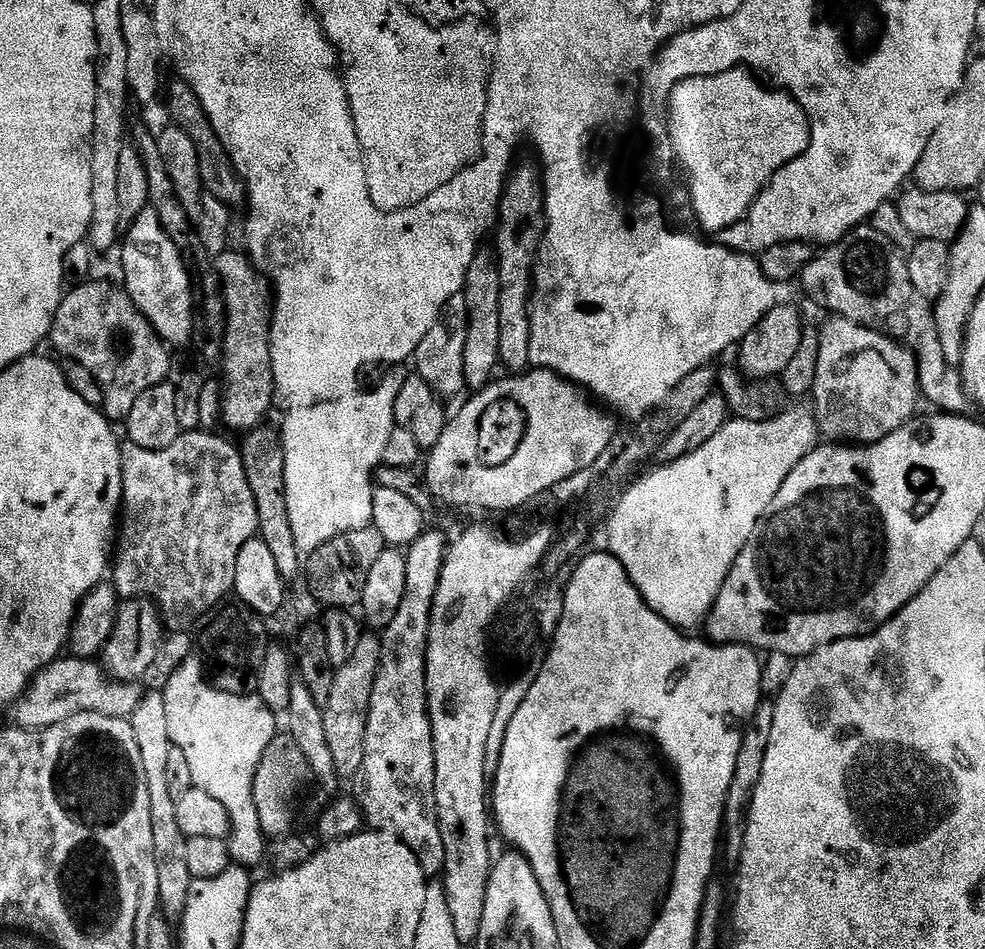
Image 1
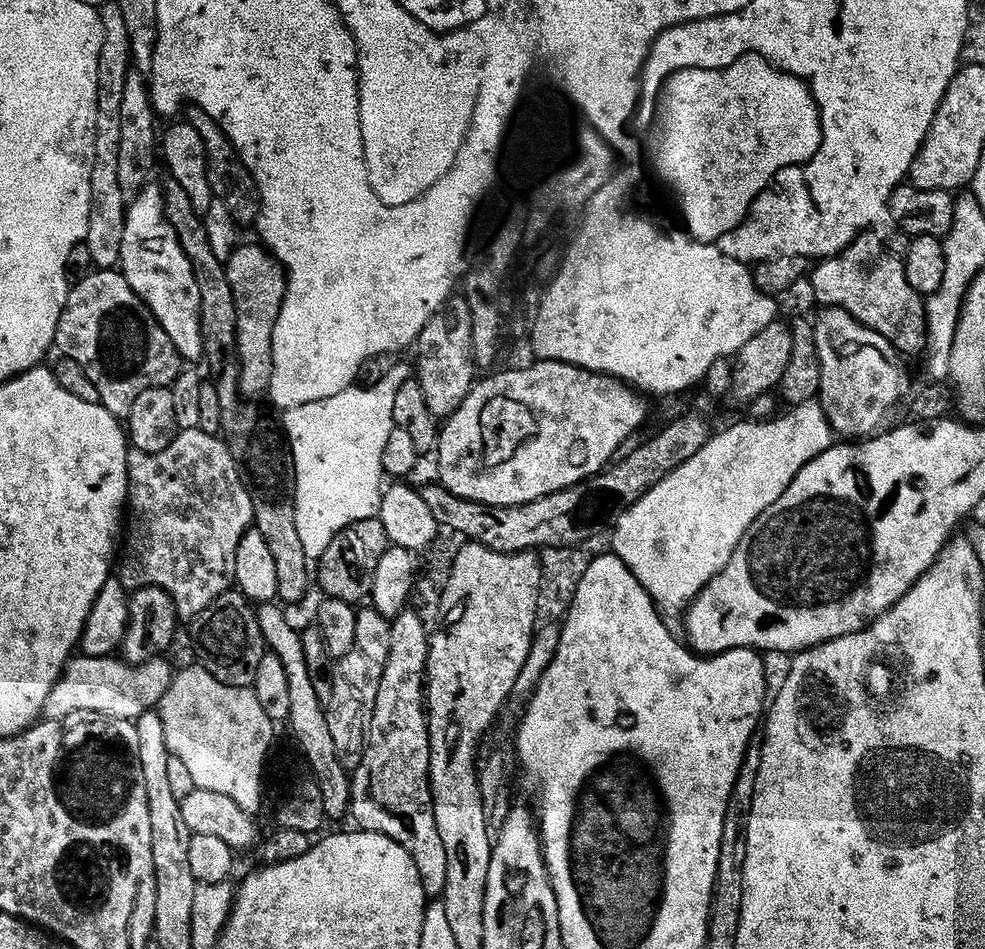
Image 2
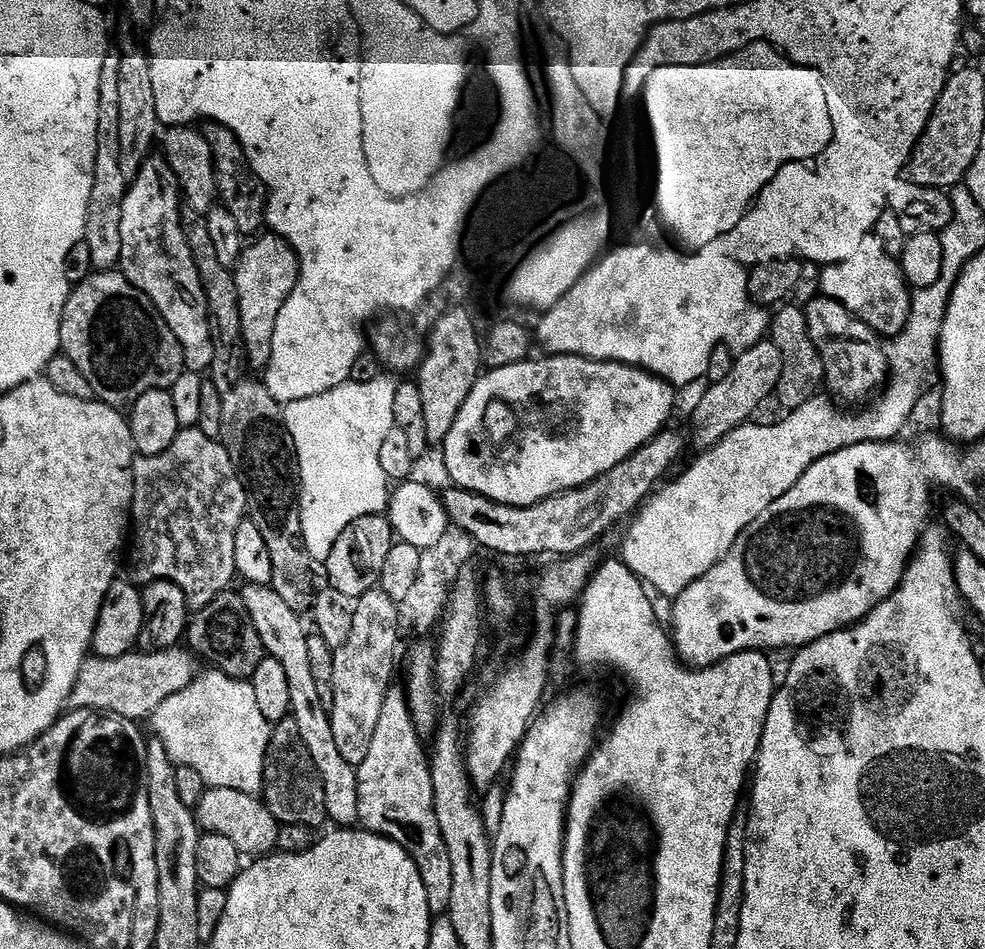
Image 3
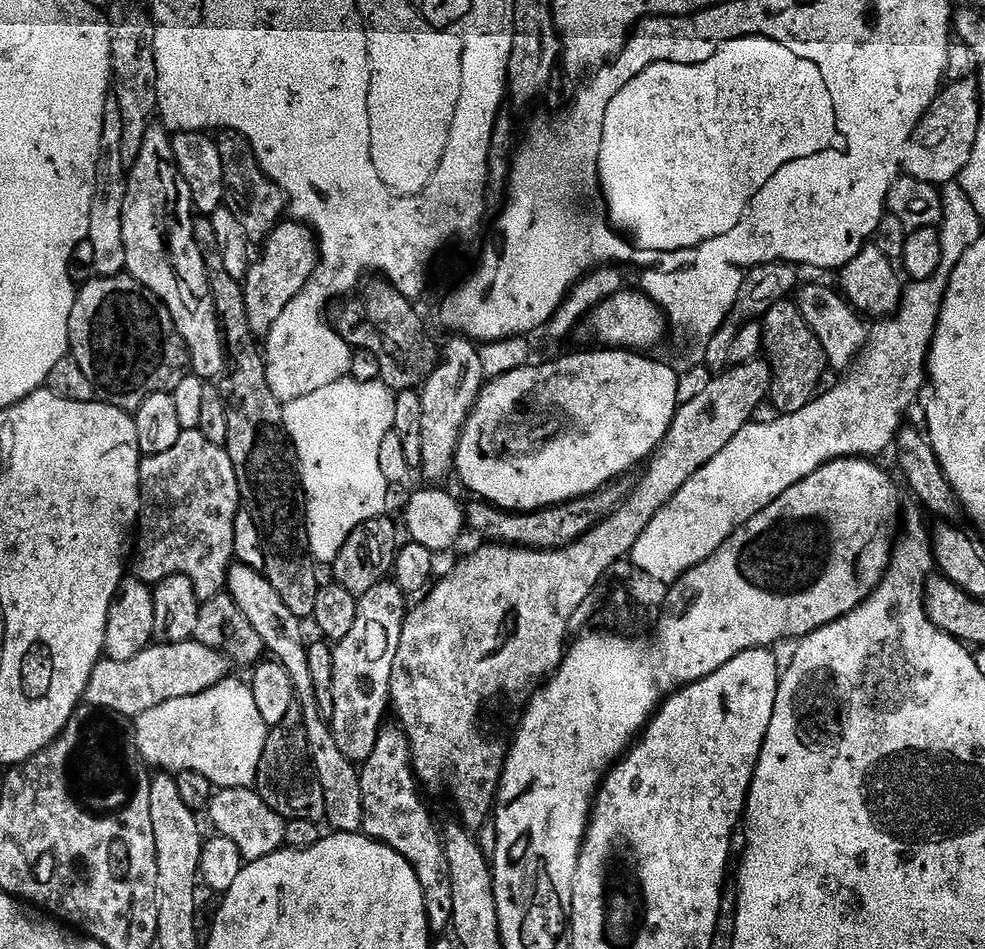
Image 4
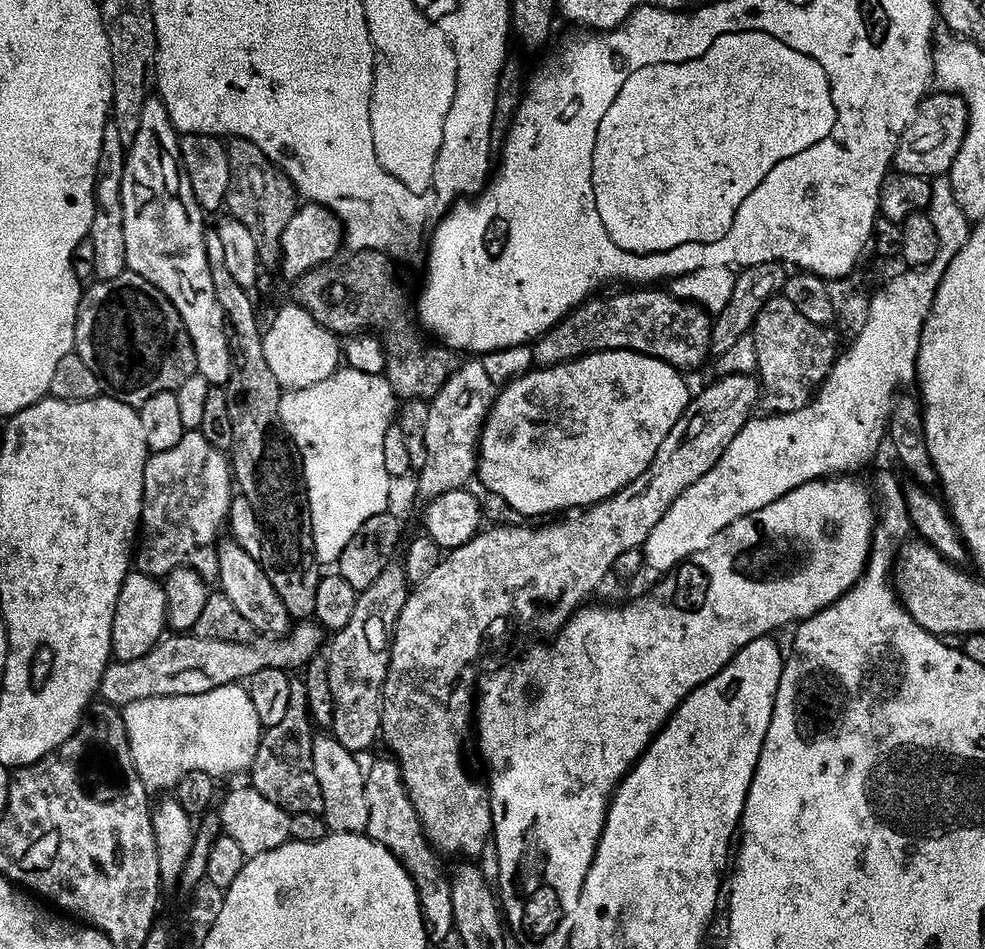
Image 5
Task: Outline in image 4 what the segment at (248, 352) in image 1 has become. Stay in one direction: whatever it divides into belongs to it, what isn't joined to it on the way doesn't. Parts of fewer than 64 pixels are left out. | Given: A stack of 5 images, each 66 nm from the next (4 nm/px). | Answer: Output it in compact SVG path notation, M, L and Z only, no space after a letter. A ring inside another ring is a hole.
M288 218L277 224L267 240L263 241L262 248L264 248L264 253L261 256L259 253L253 259L252 266L242 281L246 298L246 319L250 321L250 330L257 338L267 337L274 322L278 322L279 316L282 315L282 310L290 306L292 299L304 289L306 282L314 274L318 263L318 237L309 225Z

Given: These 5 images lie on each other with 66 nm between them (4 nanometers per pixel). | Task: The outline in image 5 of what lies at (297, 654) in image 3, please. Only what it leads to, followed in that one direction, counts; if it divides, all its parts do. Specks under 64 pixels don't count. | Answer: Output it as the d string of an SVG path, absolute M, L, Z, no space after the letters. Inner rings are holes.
M228 538L220 545L218 568L220 578L219 591L223 592L230 602L234 602L235 608L245 616L246 622L256 628L257 633L264 638L283 638L292 631L294 618L286 610L286 602L278 598L278 590L274 590L274 582L266 574L263 564L259 560L250 558L242 546ZM320 734L312 741L314 746L314 774L318 774L318 786L322 786L324 820L333 833L367 833L370 822L370 806L366 794L366 768L360 765L357 753L346 750L336 741L335 735Z

